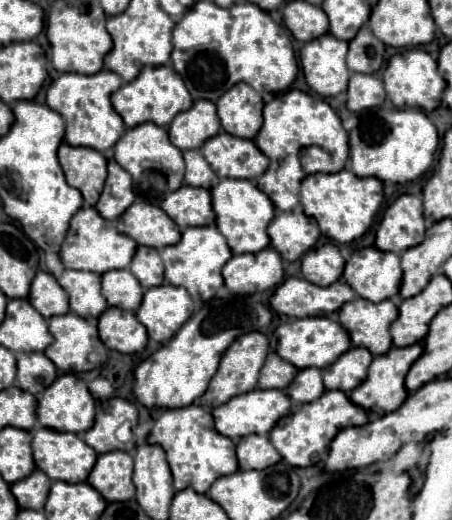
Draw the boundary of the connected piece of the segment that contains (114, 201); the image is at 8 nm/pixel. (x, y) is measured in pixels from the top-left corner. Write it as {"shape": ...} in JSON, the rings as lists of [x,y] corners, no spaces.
{"shape":[[[109,160],[109,176],[101,192],[101,198],[95,206],[97,212],[105,220],[117,220],[133,204],[133,200],[135,194],[129,174],[115,160]]]}

